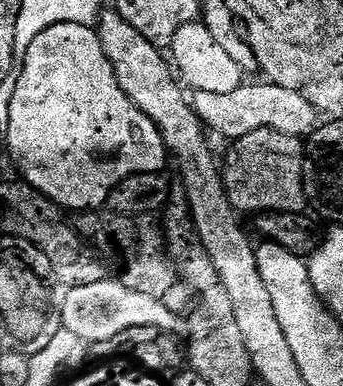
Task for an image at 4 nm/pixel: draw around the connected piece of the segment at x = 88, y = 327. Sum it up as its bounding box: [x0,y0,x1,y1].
[61,280,183,344]

